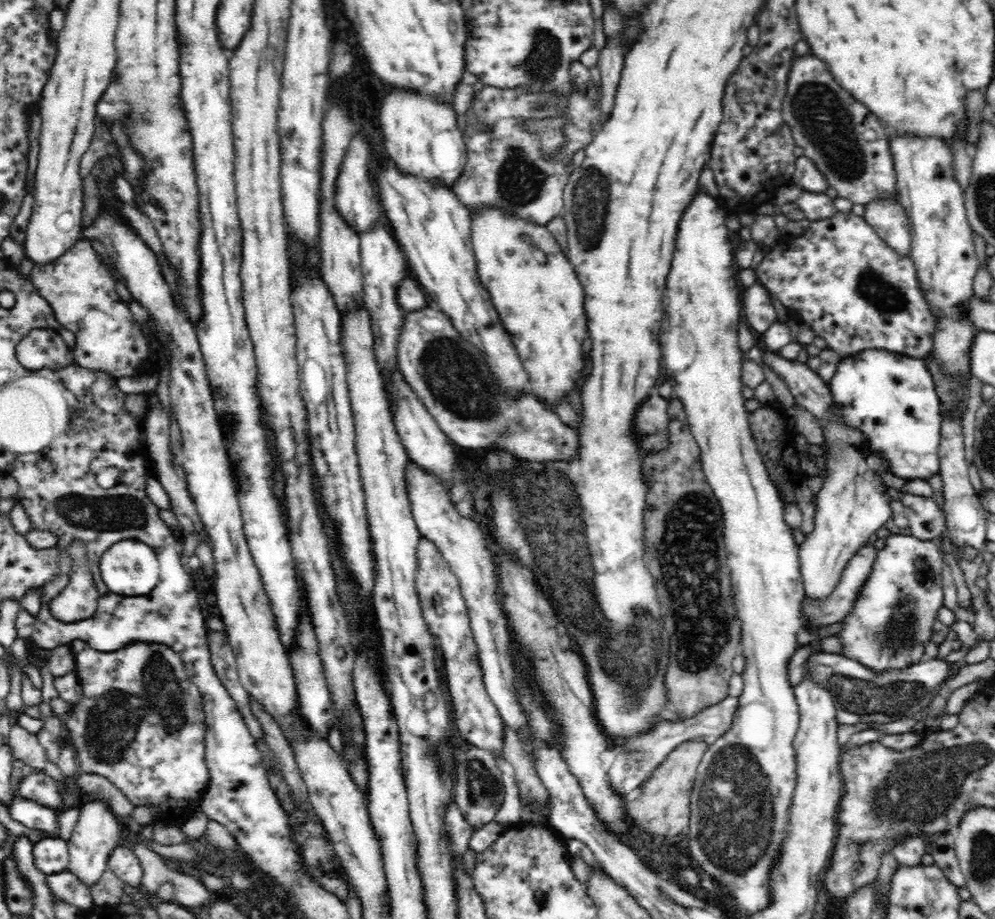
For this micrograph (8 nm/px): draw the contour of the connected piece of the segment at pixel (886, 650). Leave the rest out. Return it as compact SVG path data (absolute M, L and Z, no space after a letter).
M893 534L886 538L886 546L877 553L872 574L866 580L856 607L849 617L840 620L841 642L844 649L836 654L862 663L872 673L881 675L896 669L905 669L920 664L925 655L925 646L932 641L932 631L938 610L944 606L940 572L942 570L941 551L936 542L916 538L912 534Z

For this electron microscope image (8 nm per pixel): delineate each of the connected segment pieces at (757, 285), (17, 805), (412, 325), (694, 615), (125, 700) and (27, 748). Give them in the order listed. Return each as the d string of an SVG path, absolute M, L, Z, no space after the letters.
M758 281L746 288L741 302L743 304L743 320L749 328L762 334L777 321L776 308L771 299L770 290Z
M14 795L7 805L8 813L13 820L34 831L42 831L44 834L56 834L59 830L57 814L54 808L46 808L26 798Z
M429 305L418 311L406 311L402 327L396 354L398 369L403 374L403 380L411 386L411 390L456 448L486 450L499 446L522 460L548 466L558 461L574 462L574 456L578 454L578 433L563 423L554 412L547 410L530 392L522 394L520 398L510 397L502 385L498 385L498 378L490 373L486 361L481 360L477 346L462 338L449 318L436 307Z
M672 396L669 402L670 444L666 449L658 450L658 453L645 456L644 478L648 489L644 514L644 559L646 567L650 568L650 575L654 574L654 580L658 582L658 600L662 606L662 616L666 616L666 632L670 634L672 650L668 662L670 666L665 675L665 686L667 698L674 703L671 718L675 719L674 714L678 714L679 720L686 720L728 696L728 681L736 673L733 660L736 654L742 652L743 622L737 617L738 610L731 590L730 569L722 537L724 514L701 468L701 450L687 425L681 400Z
M75 640L71 644L71 651L76 663L75 673L78 676L80 685L82 685L82 698L78 702L74 702L70 706L66 720L63 720L64 739L70 746L73 746L77 762L79 763L78 773L96 774L106 778L118 788L128 800L135 806L150 807L151 810L157 810L160 820L157 822L174 822L174 820L182 820L184 814L196 806L196 810L201 810L201 800L204 794L210 788L210 771L206 765L206 744L205 732L207 724L205 721L205 712L203 711L203 698L198 687L190 681L189 675L186 674L186 667L182 663L180 655L174 653L174 650L164 645L164 643L154 642L130 642L129 645L122 646L121 649L115 651L102 652L94 650L88 643Z
M11 724L9 732L9 746L14 752L14 758L24 762L33 770L44 771L54 781L62 783L67 780L57 764L53 764L47 756L46 750L40 745L38 737L18 724Z

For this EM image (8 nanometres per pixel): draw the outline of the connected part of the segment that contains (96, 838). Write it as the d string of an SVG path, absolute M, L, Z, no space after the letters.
M100 799L86 803L78 810L79 818L76 827L67 840L69 850L67 871L74 874L82 883L86 884L87 888L91 889L92 886L96 886L98 879L107 871L109 854L120 842L120 826L118 826L115 814Z

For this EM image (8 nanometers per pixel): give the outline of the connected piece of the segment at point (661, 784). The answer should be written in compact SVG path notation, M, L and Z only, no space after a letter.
M686 741L668 754L668 758L654 770L654 774L646 779L644 794L638 800L630 800L625 806L634 824L657 839L660 839L661 834L666 837L686 833L690 827L690 793L694 788L698 766L710 745L710 741Z

